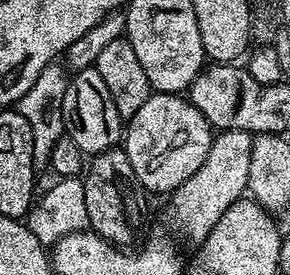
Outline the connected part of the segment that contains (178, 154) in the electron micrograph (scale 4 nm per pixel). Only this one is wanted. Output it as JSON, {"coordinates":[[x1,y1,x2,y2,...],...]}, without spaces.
{"coordinates":[[153,91,145,104,127,121,122,132,122,147,141,189,171,194,176,191,210,154,214,129,202,118,191,100,175,92]]}

